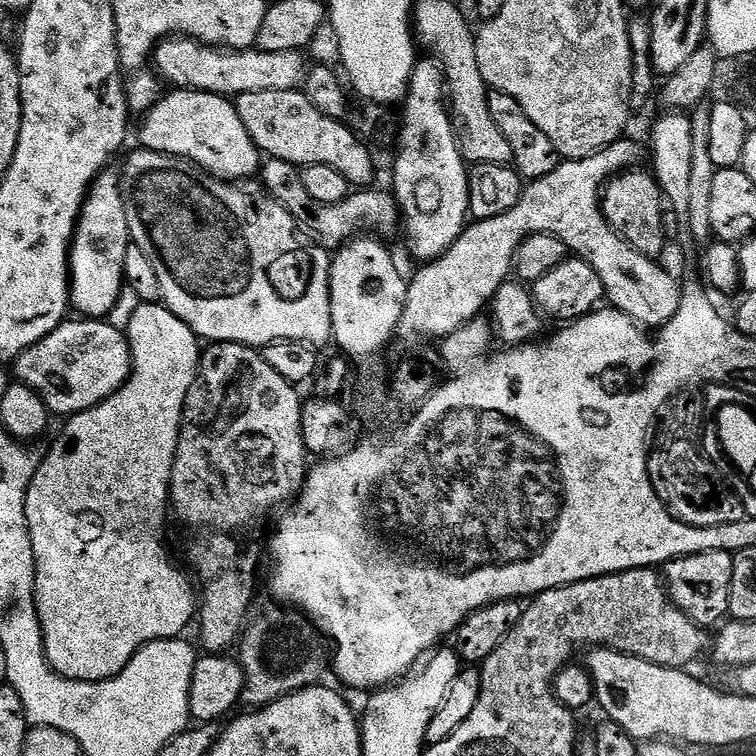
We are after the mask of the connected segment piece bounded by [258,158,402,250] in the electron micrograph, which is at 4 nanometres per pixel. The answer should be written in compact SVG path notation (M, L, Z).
M268 158L263 161L258 176L259 179L264 179L263 191L274 197L282 206L286 206L286 210L290 210L290 214L300 223L300 227L319 240L323 248L339 249L349 240L359 237L361 234L375 234L380 238L388 238L384 236L392 236L395 232L397 235L398 229L401 227L400 205L391 191L352 190L342 202L327 204L315 200L306 191L306 186L302 186L300 168L295 164Z

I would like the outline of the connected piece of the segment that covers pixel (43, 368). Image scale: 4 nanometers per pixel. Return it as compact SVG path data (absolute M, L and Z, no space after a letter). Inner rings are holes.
M104 318L65 319L42 342L26 349L22 355L15 357L15 379L30 386L46 402L49 413L56 412L63 418L71 418L77 412L85 412L110 398L128 380L132 372L132 351L128 345L127 335L121 329L110 326Z

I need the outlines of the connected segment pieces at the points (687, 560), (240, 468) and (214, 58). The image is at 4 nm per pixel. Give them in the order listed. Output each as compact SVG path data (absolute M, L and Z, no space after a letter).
M728 550L695 552L693 556L681 556L679 560L668 561L663 569L662 575L666 581L668 597L672 599L673 604L680 607L682 614L689 616L695 624L719 625L729 615L730 582L734 574L732 558L733 553Z
M212 342L203 349L200 357L200 368L196 372L196 381L190 386L184 403L184 417L180 423L180 437L176 447L176 461L172 467L172 483L170 485L170 508L184 524L192 527L192 545L188 548L188 560L196 567L200 575L200 584L204 589L198 592L198 624L200 620L199 647L208 654L224 654L228 647L235 645L241 639L249 619L248 611L252 608L252 599L256 596L256 560L252 556L244 556L244 543L248 540L252 528L256 528L272 511L275 513L281 506L287 505L304 486L306 467L304 456L306 449L302 438L302 396L299 396L297 385L292 384L270 362L266 362L263 351L251 348L248 344L221 344Z
M173 34L156 45L154 49L154 68L167 83L169 80L172 86L175 86L177 89L209 92L210 94L235 98L254 90L286 90L291 92L299 89L303 85L306 75L304 55L303 51L295 52L294 50L261 52L255 47L243 50L238 48L221 48L204 44L200 40L191 39L183 34Z

